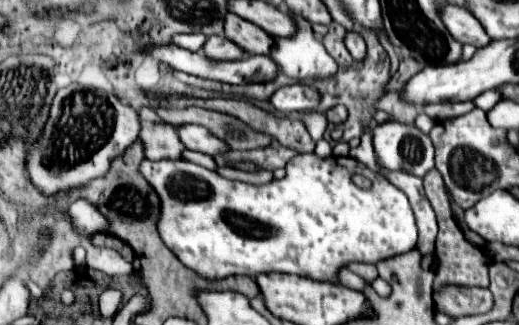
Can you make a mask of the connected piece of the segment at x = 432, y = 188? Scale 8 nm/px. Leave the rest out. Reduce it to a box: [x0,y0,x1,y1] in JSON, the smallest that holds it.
[424,169,490,287]

